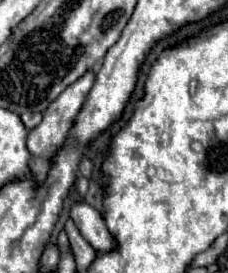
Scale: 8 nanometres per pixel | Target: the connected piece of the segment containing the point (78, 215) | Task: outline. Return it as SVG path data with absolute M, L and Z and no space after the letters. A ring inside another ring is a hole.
M77 203L71 209L71 219L77 223L81 235L93 245L97 253L109 253L117 247L115 237L109 233L103 215L87 203Z

